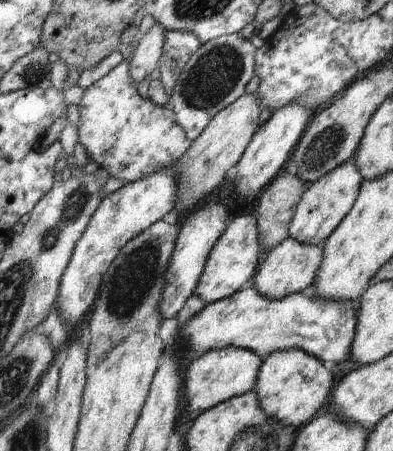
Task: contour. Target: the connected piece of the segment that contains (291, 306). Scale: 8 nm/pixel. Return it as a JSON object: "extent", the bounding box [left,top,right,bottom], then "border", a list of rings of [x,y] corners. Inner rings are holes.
{"extent":[181,288,357,366],"border":[[[249,288],[205,306],[187,322],[181,336],[187,342],[187,352],[199,356],[209,350],[233,346],[247,348],[264,360],[276,351],[301,348],[324,364],[336,366],[352,360],[351,346],[357,330],[357,314],[357,299],[317,298],[308,291],[289,294],[281,299],[265,298],[257,288]]]}

